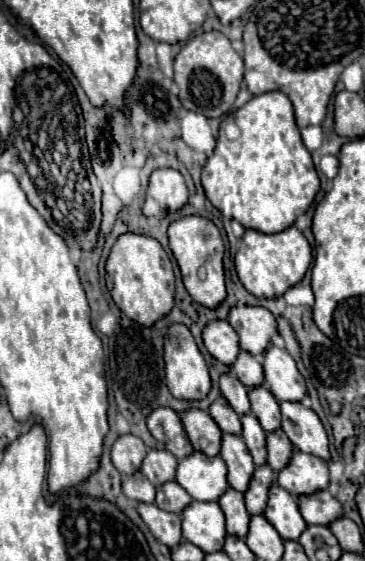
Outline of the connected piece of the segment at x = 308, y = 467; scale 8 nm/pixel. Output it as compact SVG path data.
M294 448L290 462L278 472L278 484L294 496L312 494L328 486L328 464Z

